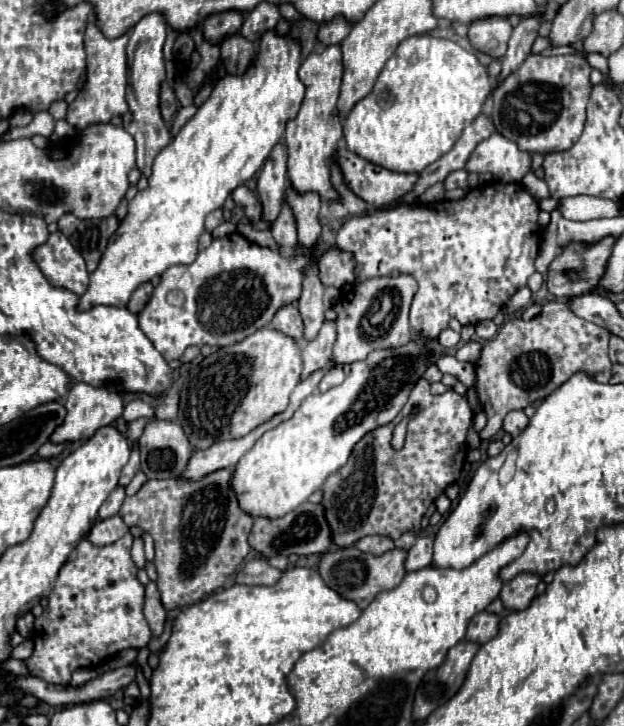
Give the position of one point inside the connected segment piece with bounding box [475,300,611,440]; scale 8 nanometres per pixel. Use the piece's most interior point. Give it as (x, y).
(526, 361)

